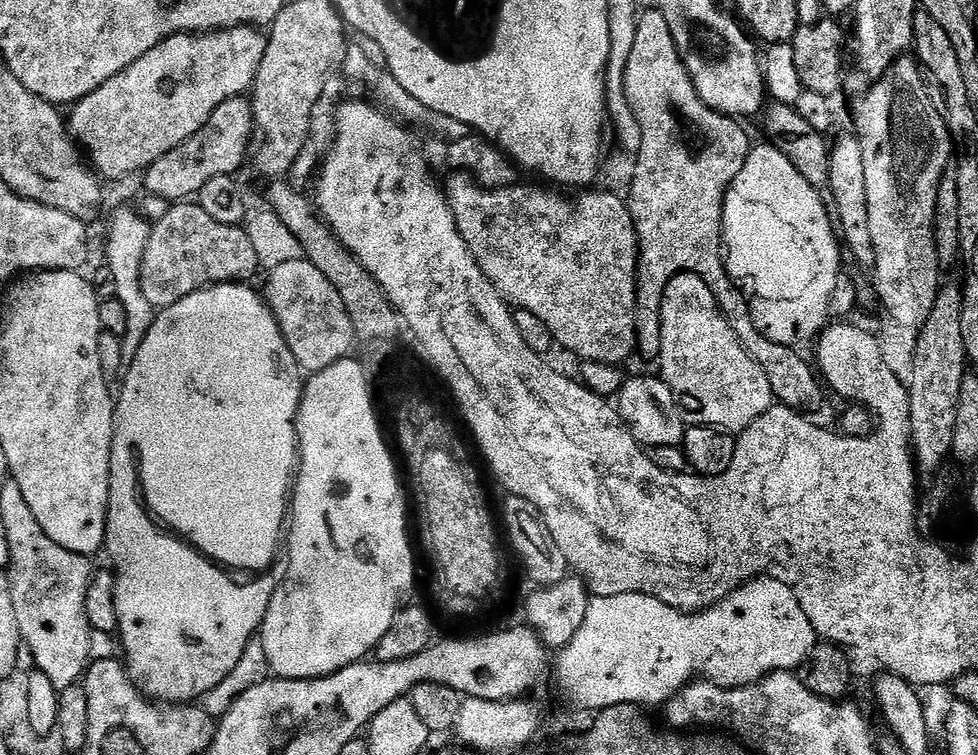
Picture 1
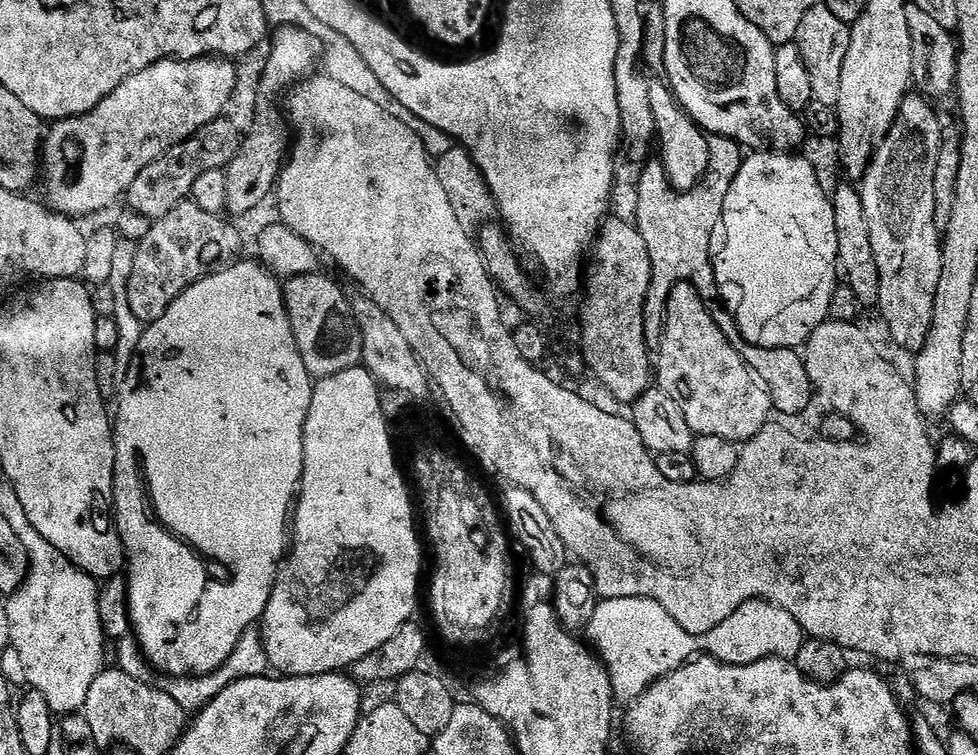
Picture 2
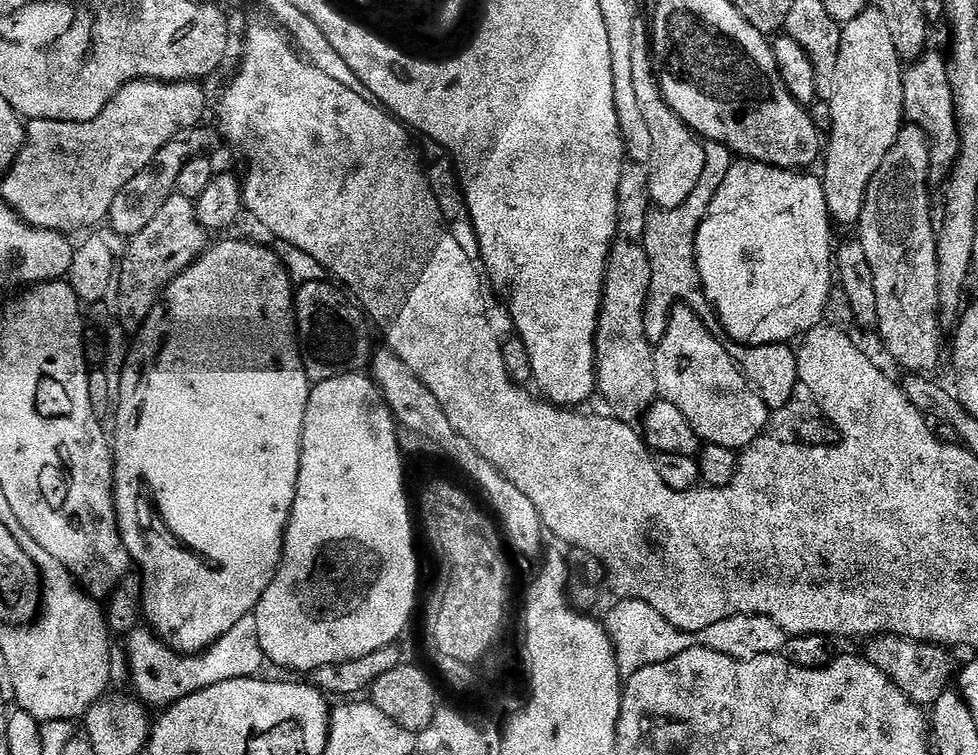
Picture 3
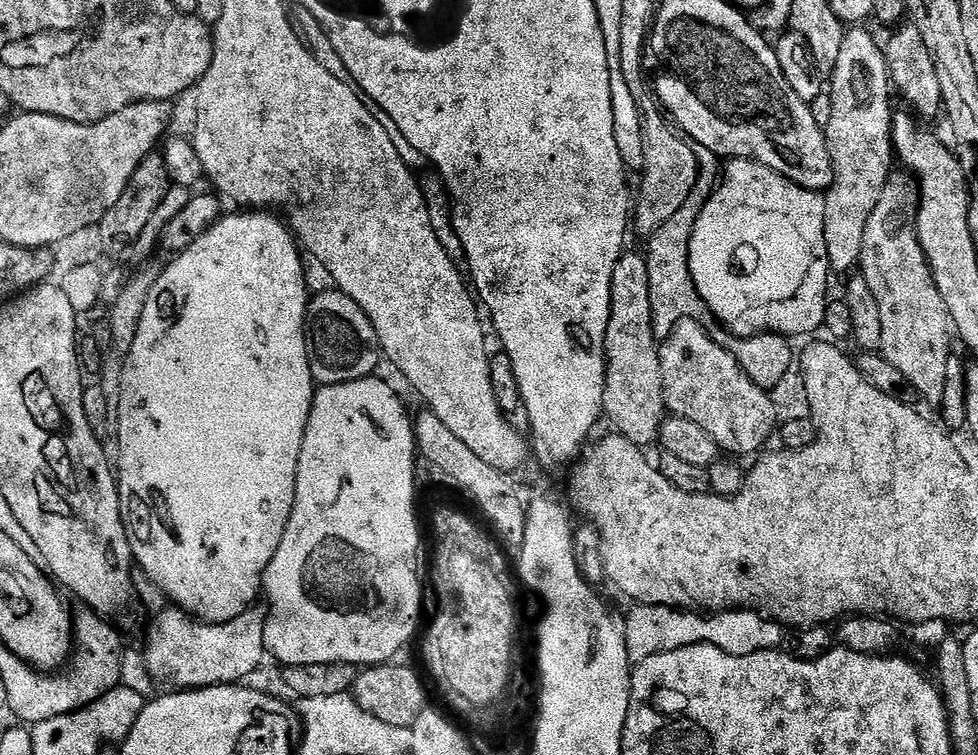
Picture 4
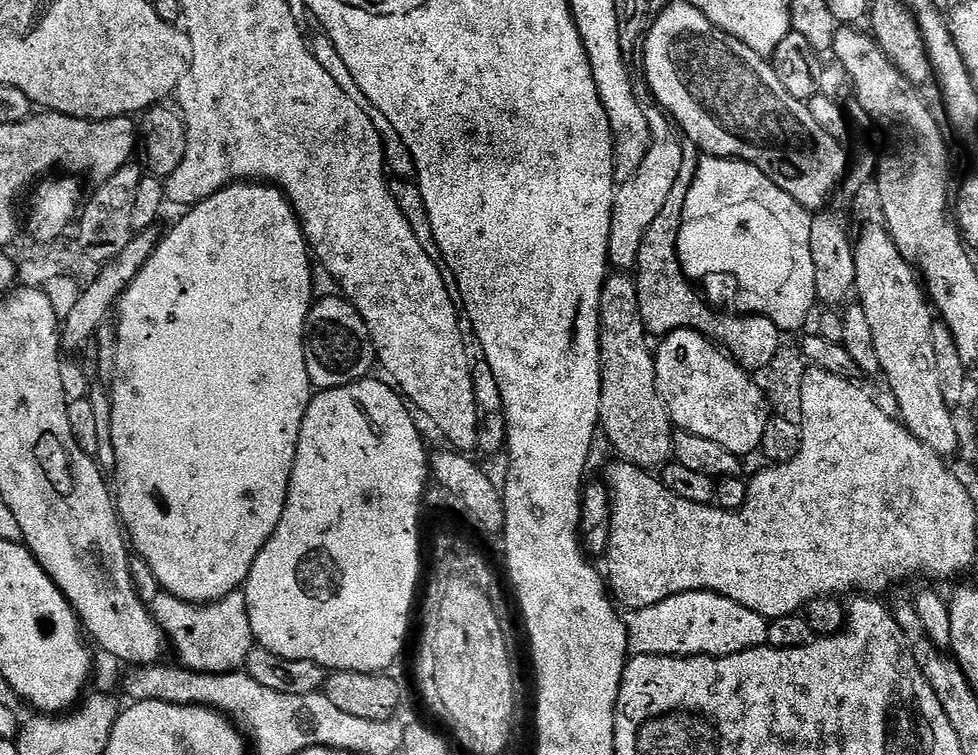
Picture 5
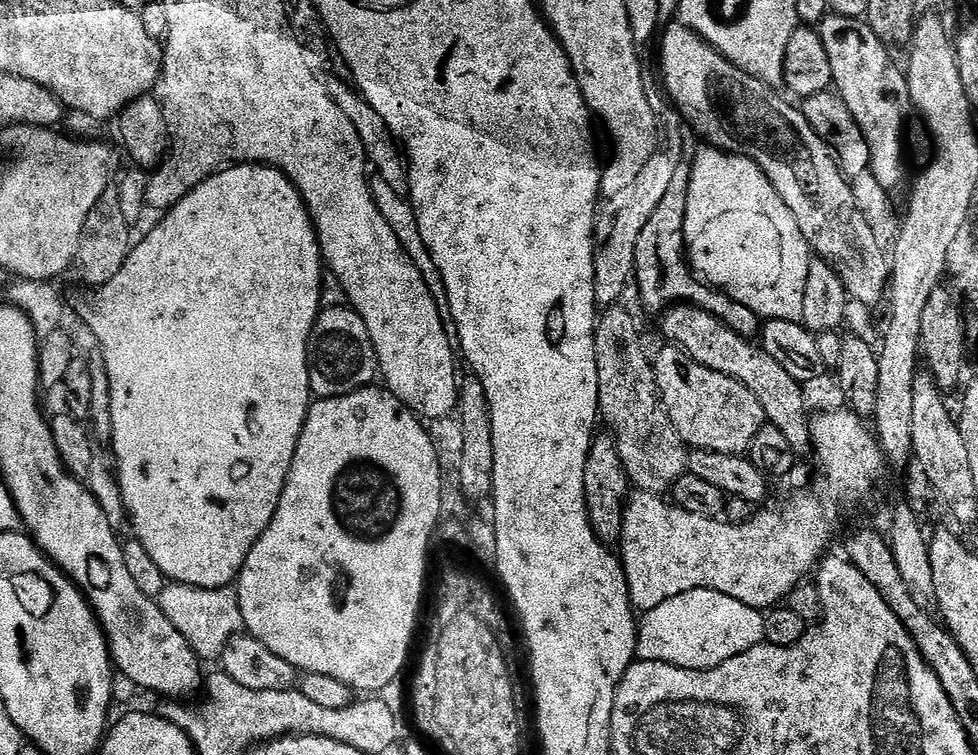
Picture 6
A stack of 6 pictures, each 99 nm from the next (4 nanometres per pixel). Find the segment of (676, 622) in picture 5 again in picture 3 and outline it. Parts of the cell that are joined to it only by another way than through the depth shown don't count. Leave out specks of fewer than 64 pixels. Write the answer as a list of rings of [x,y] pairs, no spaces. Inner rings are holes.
[[[621,599],[608,612],[606,627],[608,636],[616,651],[616,661],[621,673],[630,677],[645,668],[654,666],[660,662],[666,662],[678,654],[682,654],[691,648],[709,648],[715,652],[726,654],[735,660],[749,660],[759,656],[774,656],[784,651],[784,645],[790,637],[783,632],[775,622],[765,616],[735,616],[726,618],[714,626],[708,626],[701,632],[679,632],[654,606],[646,606],[646,602]]]

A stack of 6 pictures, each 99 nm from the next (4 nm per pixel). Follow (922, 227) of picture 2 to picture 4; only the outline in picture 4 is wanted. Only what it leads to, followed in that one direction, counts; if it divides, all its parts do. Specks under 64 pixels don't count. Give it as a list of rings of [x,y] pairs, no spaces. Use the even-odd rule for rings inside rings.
[[[893,174],[889,176],[886,186],[882,190],[882,194],[878,198],[878,206],[874,206],[874,214],[870,214],[870,222],[866,222],[866,230],[862,238],[862,254],[860,255],[860,263],[858,265],[859,275],[866,278],[866,286],[870,286],[871,293],[878,302],[878,314],[882,314],[882,342],[879,351],[888,359],[890,366],[894,366],[894,370],[898,373],[909,389],[913,388],[918,395],[924,400],[932,400],[939,402],[943,396],[943,390],[946,381],[946,362],[950,355],[948,349],[948,332],[950,336],[950,321],[948,319],[948,311],[946,304],[942,302],[942,296],[938,294],[938,286],[932,277],[932,271],[928,269],[926,258],[922,254],[922,246],[916,240],[916,206],[918,203],[918,185],[911,175]]]

